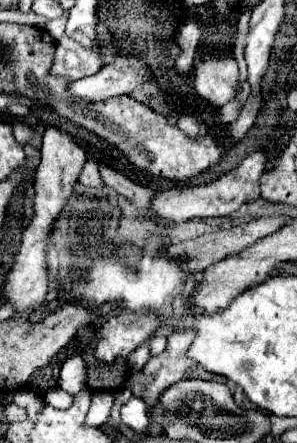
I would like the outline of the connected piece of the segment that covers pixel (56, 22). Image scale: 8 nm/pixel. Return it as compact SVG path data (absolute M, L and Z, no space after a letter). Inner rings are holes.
M61 16L58 19L54 19L52 23L48 23L44 30L46 30L51 37L59 40L64 36L66 22L66 18Z

